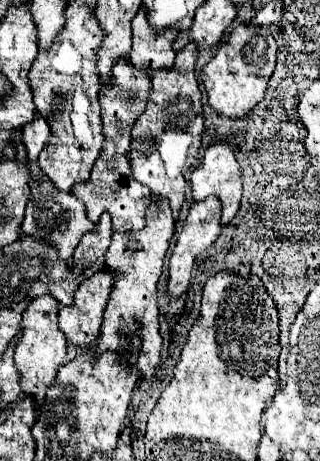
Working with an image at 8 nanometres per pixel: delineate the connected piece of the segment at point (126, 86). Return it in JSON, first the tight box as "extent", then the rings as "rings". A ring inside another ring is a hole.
{"extent":[73,59,151,231],"rings":[[[121,59],[115,65],[111,77],[113,77],[111,79],[113,87],[111,89],[101,87],[101,93],[99,93],[105,143],[103,143],[101,155],[97,157],[91,169],[89,181],[73,185],[73,195],[85,203],[87,217],[93,223],[99,223],[99,217],[107,211],[113,221],[113,231],[137,231],[137,229],[143,229],[145,225],[145,209],[151,203],[151,191],[131,177],[127,153],[131,143],[133,119],[145,111],[147,97],[151,93],[151,75],[131,69],[131,65],[125,59]]]}

